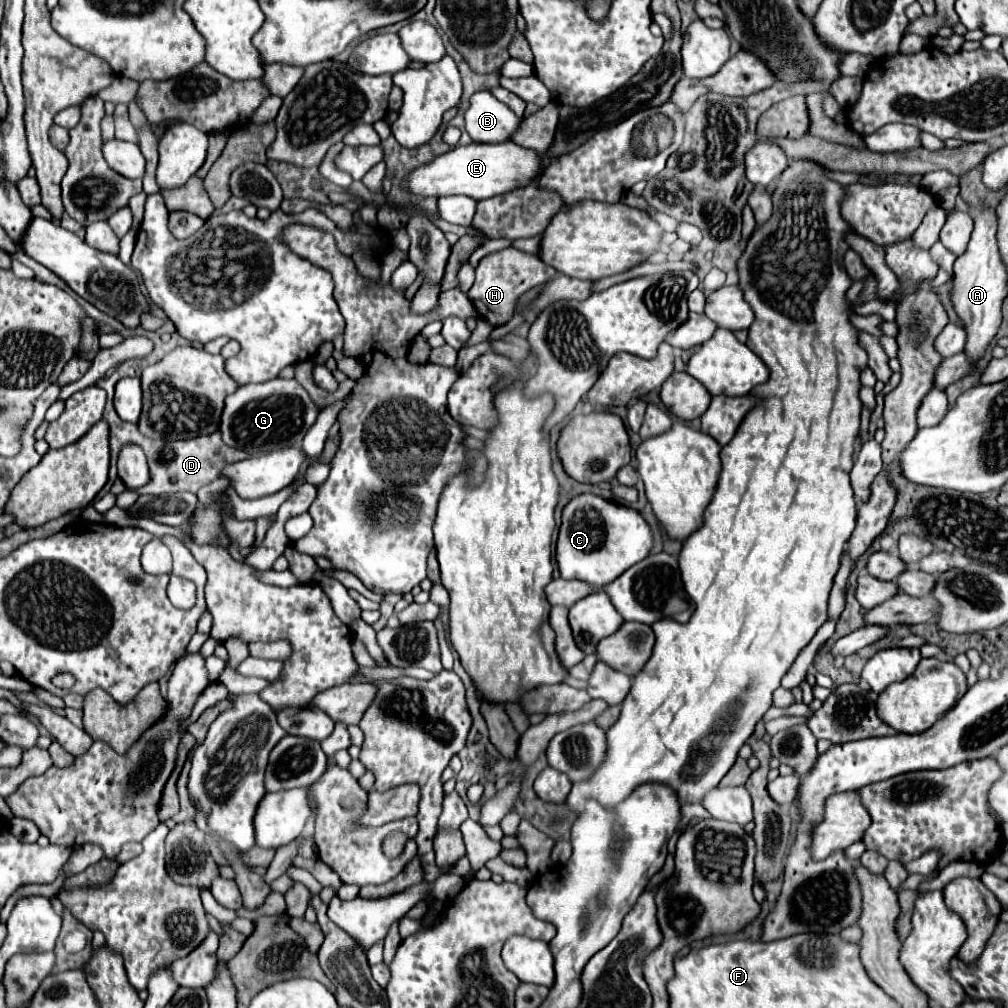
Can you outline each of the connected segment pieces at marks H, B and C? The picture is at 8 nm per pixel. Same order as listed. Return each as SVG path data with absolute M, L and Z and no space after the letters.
M507 247L503 251L491 253L483 257L477 265L477 277L473 287L467 291L467 297L473 301L473 307L477 309L479 317L487 319L493 326L498 327L508 323L514 315L517 299L527 293L529 289L543 285L557 277L557 271L549 265L545 265L537 255L529 255L523 251L517 251L513 247Z
M479 91L471 97L465 113L467 133L477 143L503 143L511 141L511 133L519 129L523 117L515 117L507 105L497 101L489 91Z
M583 493L573 497L563 509L555 559L563 579L581 579L595 587L603 587L625 573L631 565L645 559L651 547L651 529L635 509Z

